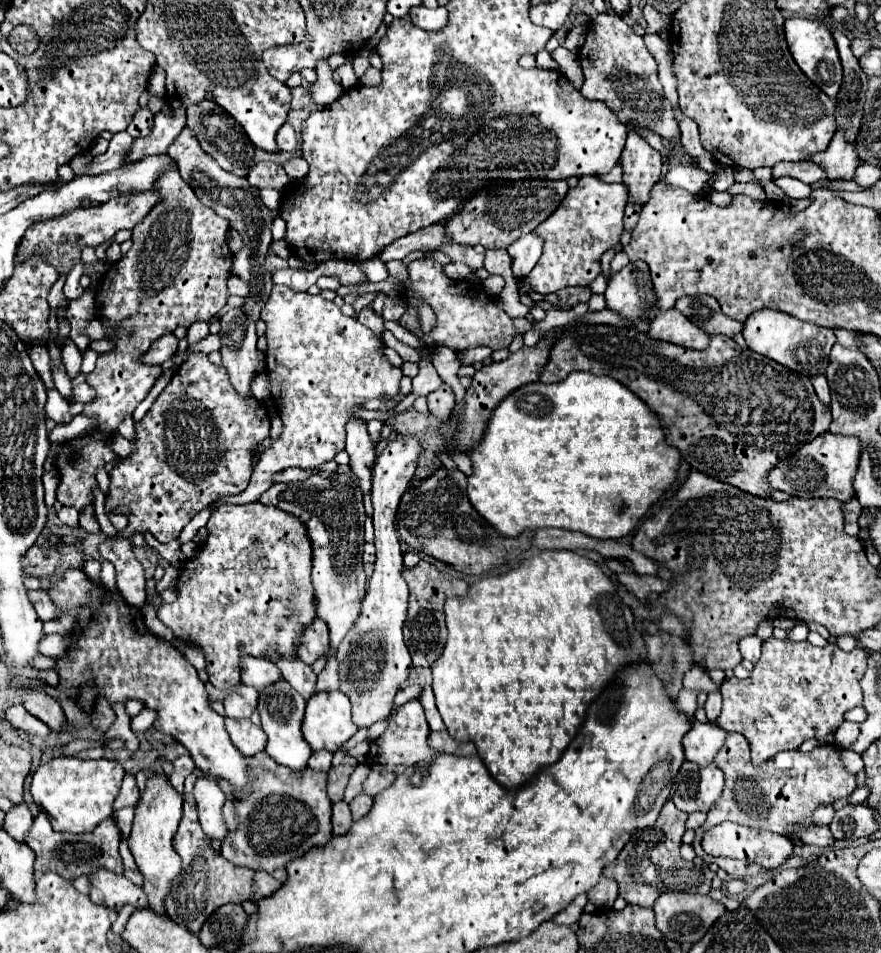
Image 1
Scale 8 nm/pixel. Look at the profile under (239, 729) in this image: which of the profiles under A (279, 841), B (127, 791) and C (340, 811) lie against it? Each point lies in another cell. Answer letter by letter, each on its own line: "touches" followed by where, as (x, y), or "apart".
A: touches (257, 753)
B: apart
C: apart

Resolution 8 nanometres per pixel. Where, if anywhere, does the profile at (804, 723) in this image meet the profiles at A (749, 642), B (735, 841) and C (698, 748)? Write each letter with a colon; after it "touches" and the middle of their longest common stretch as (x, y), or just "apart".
A: touches (760, 653)
B: apart
C: touches (722, 728)

